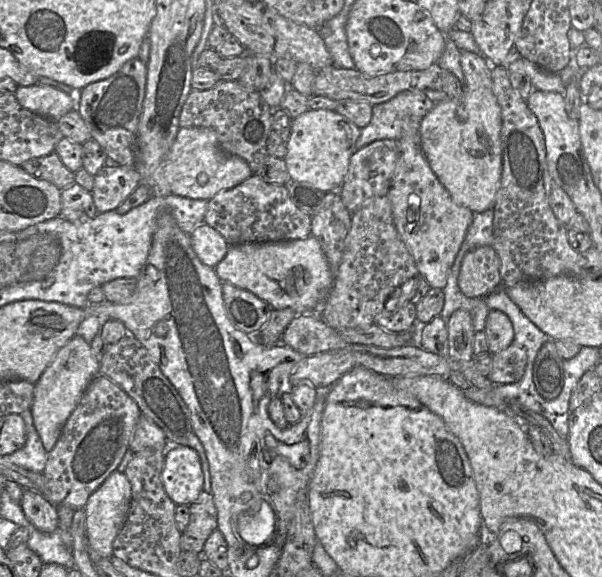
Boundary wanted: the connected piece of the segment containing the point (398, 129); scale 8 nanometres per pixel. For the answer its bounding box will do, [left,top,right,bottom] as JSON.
[355,90,434,149]

